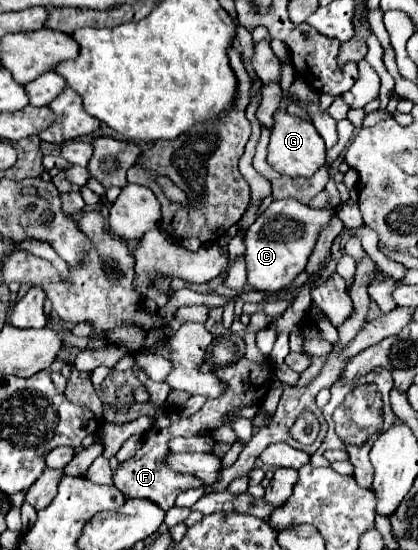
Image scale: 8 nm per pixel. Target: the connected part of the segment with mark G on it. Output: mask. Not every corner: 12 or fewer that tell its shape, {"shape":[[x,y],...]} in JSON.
{"shape":[[278,110],[268,164],[310,178],[326,164],[324,140],[298,116]]}

